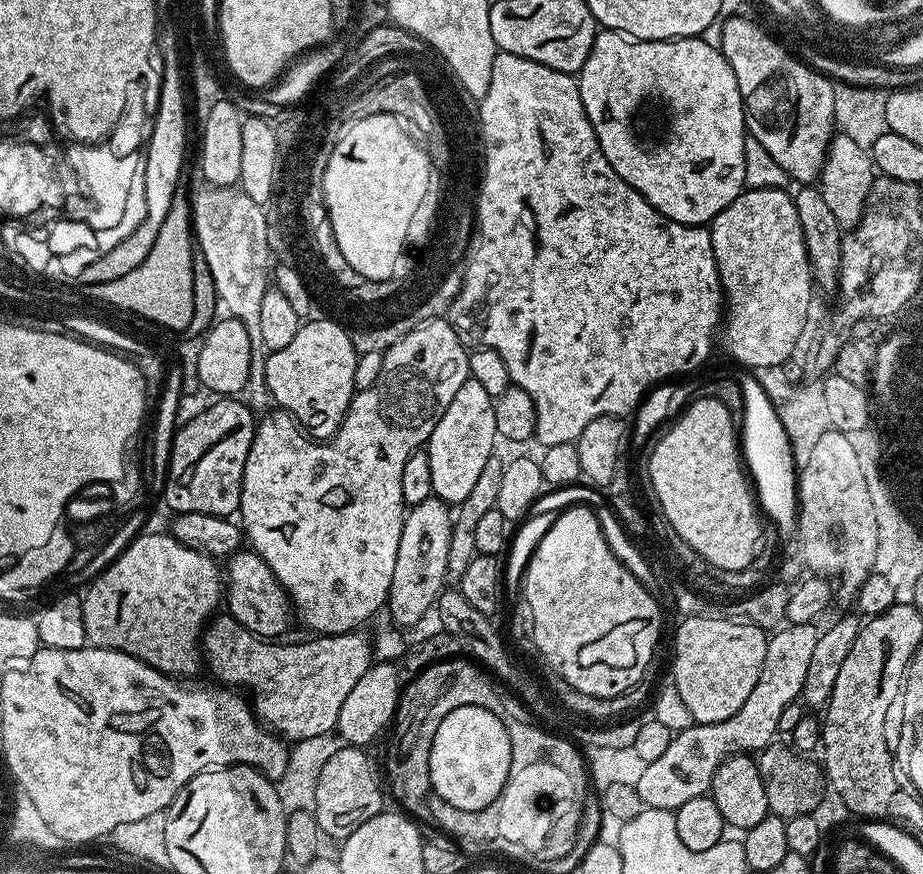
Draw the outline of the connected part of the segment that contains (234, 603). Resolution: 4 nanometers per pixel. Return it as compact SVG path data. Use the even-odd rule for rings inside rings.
M241 550L227 557L222 579L226 585L227 615L246 626L246 630L261 638L280 638L291 626L292 620L294 624L291 595L282 586L282 582L278 582L274 570L270 570L270 566L266 566L266 562L256 552Z

